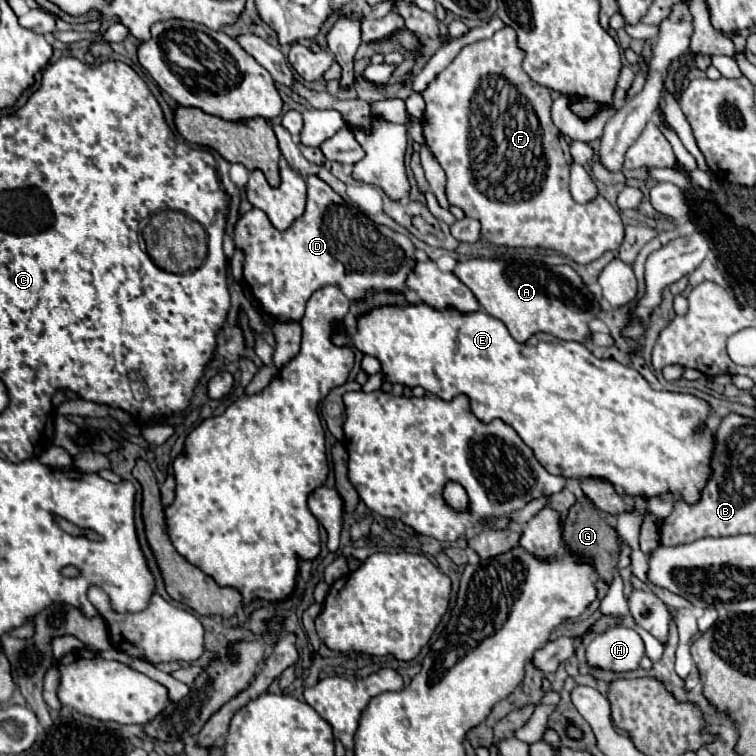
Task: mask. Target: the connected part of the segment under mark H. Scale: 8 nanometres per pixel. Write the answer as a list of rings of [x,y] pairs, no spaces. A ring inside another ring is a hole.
[[[613,627],[603,635],[597,635],[585,651],[587,665],[615,673],[635,671],[643,655],[645,647],[641,637],[629,627]]]

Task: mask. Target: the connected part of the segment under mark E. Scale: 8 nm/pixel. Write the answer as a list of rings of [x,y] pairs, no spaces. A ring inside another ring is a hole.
[[[417,303],[417,305],[407,305],[407,307],[379,307],[379,309],[373,309],[369,315],[361,317],[357,321],[357,333],[351,337],[345,329],[339,333],[339,335],[333,335],[333,343],[335,345],[349,345],[353,343],[361,353],[365,355],[373,355],[377,357],[381,363],[383,363],[383,373],[385,377],[391,381],[391,383],[401,383],[401,385],[407,385],[407,387],[415,387],[415,385],[421,385],[425,391],[445,399],[445,401],[451,401],[455,395],[461,395],[465,393],[469,399],[471,399],[471,411],[475,413],[477,419],[489,423],[491,419],[499,417],[503,419],[507,425],[511,425],[519,437],[533,449],[535,457],[539,459],[539,463],[551,471],[553,475],[561,475],[561,477],[577,477],[577,479],[607,479],[607,483],[611,483],[613,487],[621,487],[625,491],[625,495],[629,497],[643,497],[643,499],[651,499],[651,497],[659,497],[663,493],[673,493],[673,495],[679,495],[679,499],[683,499],[685,503],[697,503],[701,499],[701,491],[703,487],[707,485],[707,479],[711,477],[711,455],[713,455],[713,433],[711,429],[707,427],[707,419],[709,419],[709,413],[711,413],[711,405],[705,401],[705,399],[699,399],[695,395],[689,395],[689,393],[673,393],[673,391],[655,391],[651,389],[651,385],[647,383],[647,379],[631,369],[631,367],[625,367],[617,361],[611,361],[611,359],[597,359],[585,345],[581,343],[575,343],[575,341],[563,341],[563,339],[557,339],[549,333],[537,333],[533,335],[527,343],[517,343],[507,327],[487,315],[485,311],[475,311],[475,313],[467,313],[467,315],[461,315],[453,309],[447,309],[447,311],[435,311],[433,307],[425,305],[425,303]]]

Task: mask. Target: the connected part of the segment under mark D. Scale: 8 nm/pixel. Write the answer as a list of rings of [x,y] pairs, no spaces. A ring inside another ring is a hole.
[[[315,175],[305,177],[307,183],[307,207],[305,213],[295,219],[287,231],[277,231],[267,215],[259,209],[247,211],[235,227],[235,247],[243,251],[243,277],[251,287],[251,293],[261,303],[261,307],[273,315],[277,321],[301,321],[305,313],[307,299],[321,287],[335,285],[343,291],[349,301],[361,301],[369,293],[407,293],[407,275],[415,269],[415,247],[409,237],[391,231],[385,225],[375,225],[365,217],[355,205],[343,201],[325,181]]]

